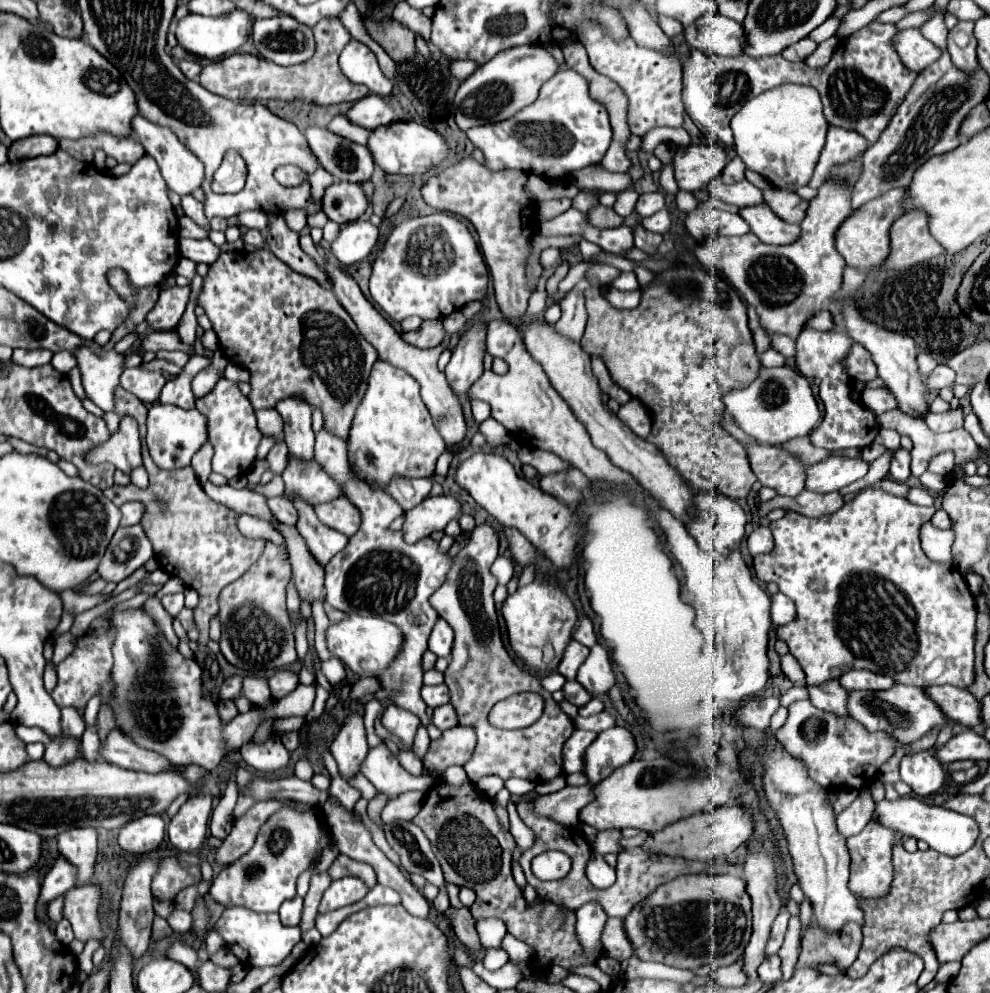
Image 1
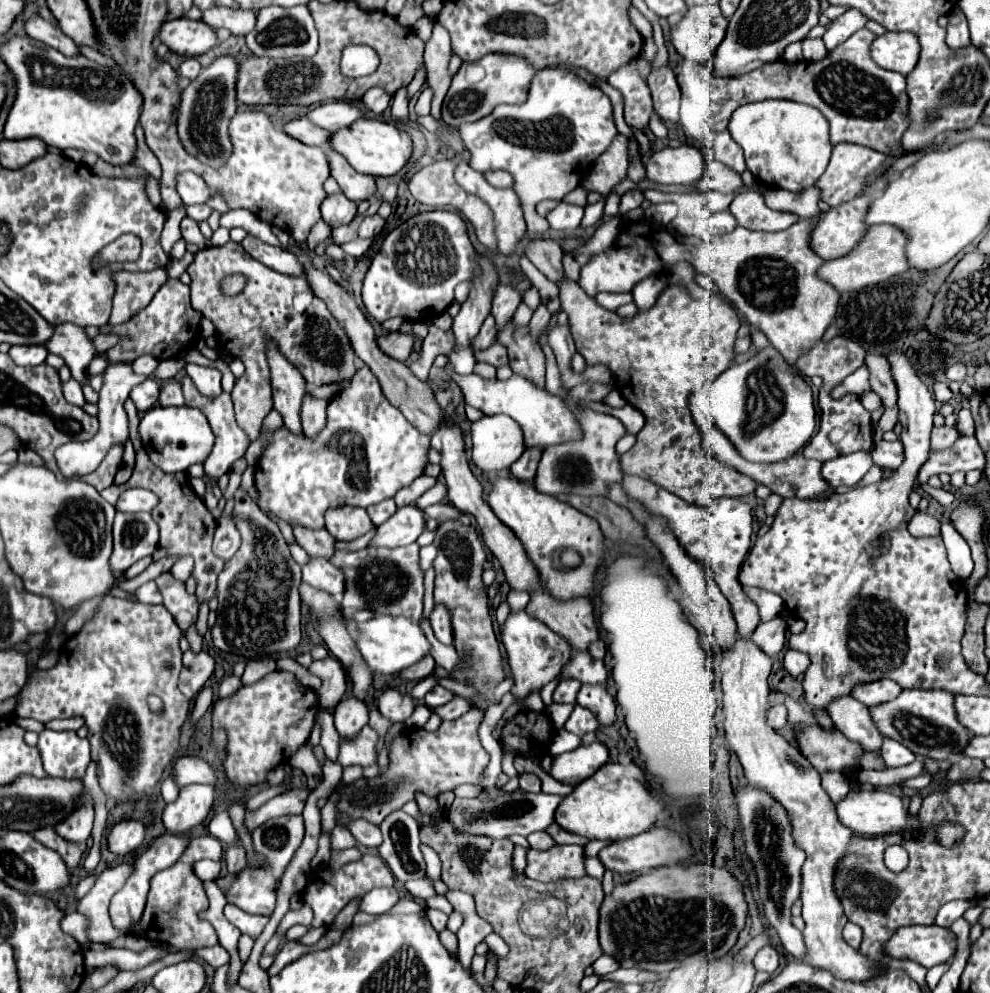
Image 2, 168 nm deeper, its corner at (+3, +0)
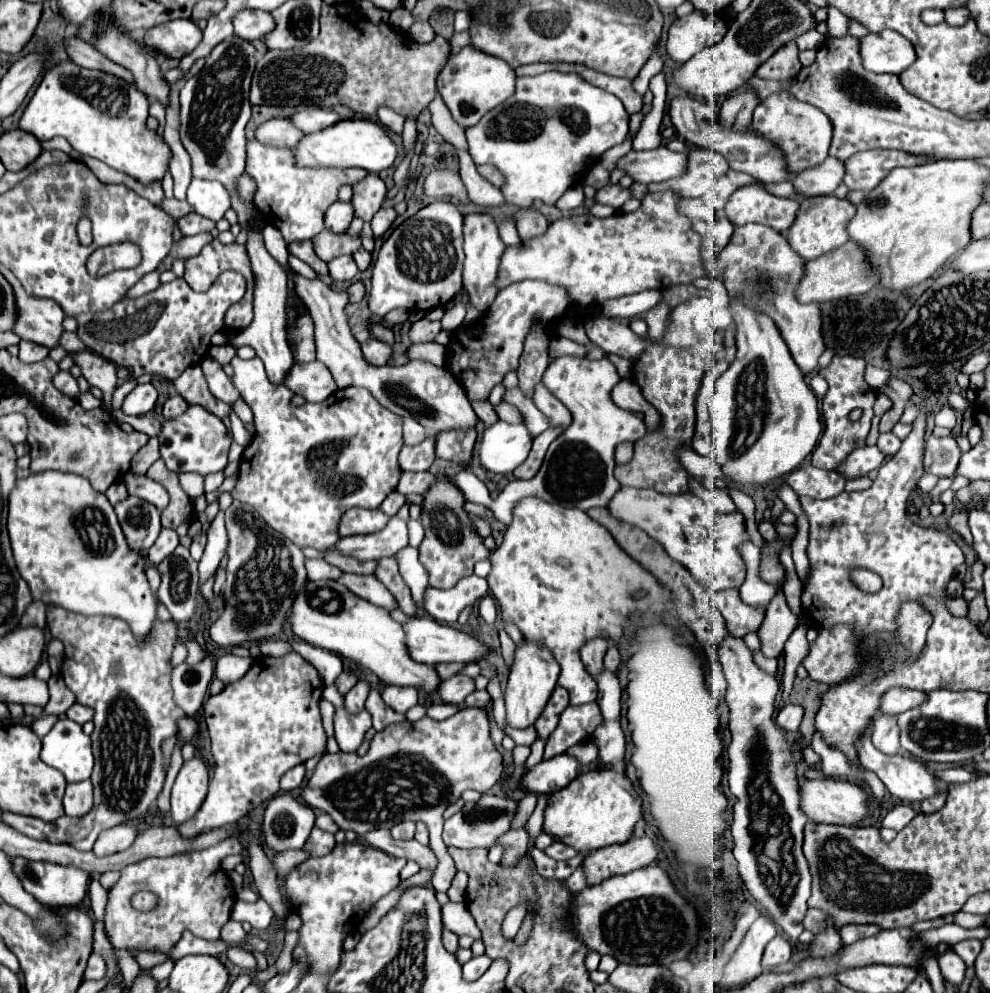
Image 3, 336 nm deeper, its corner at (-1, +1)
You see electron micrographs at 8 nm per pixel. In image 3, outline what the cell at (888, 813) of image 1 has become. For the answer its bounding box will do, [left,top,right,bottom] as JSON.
[799,777,869,825]

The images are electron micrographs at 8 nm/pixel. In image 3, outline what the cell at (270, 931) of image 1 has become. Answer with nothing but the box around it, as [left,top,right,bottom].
[231,897,273,929]

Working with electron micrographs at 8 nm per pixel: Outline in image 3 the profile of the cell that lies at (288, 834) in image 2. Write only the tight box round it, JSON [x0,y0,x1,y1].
[263,793,315,851]

